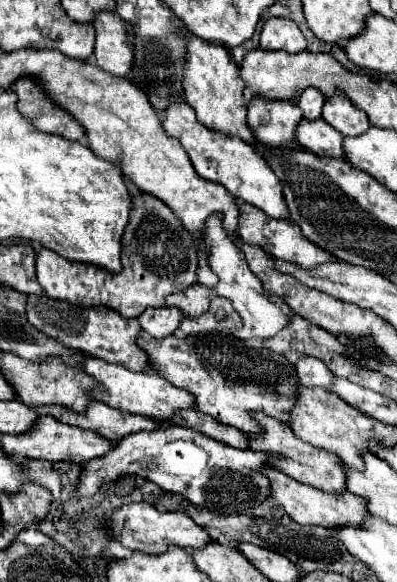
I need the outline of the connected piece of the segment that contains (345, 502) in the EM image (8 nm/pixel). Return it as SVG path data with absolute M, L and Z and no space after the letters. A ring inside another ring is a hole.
M263 468L261 472L271 482L271 498L277 502L277 506L285 508L285 512L299 524L335 528L335 526L341 526L343 522L351 522L351 526L353 526L355 522L363 522L363 514L369 514L367 506L363 506L363 498L355 498L355 494L349 494L347 490L341 494L329 494L329 492L317 490L313 486L301 484L275 468Z

